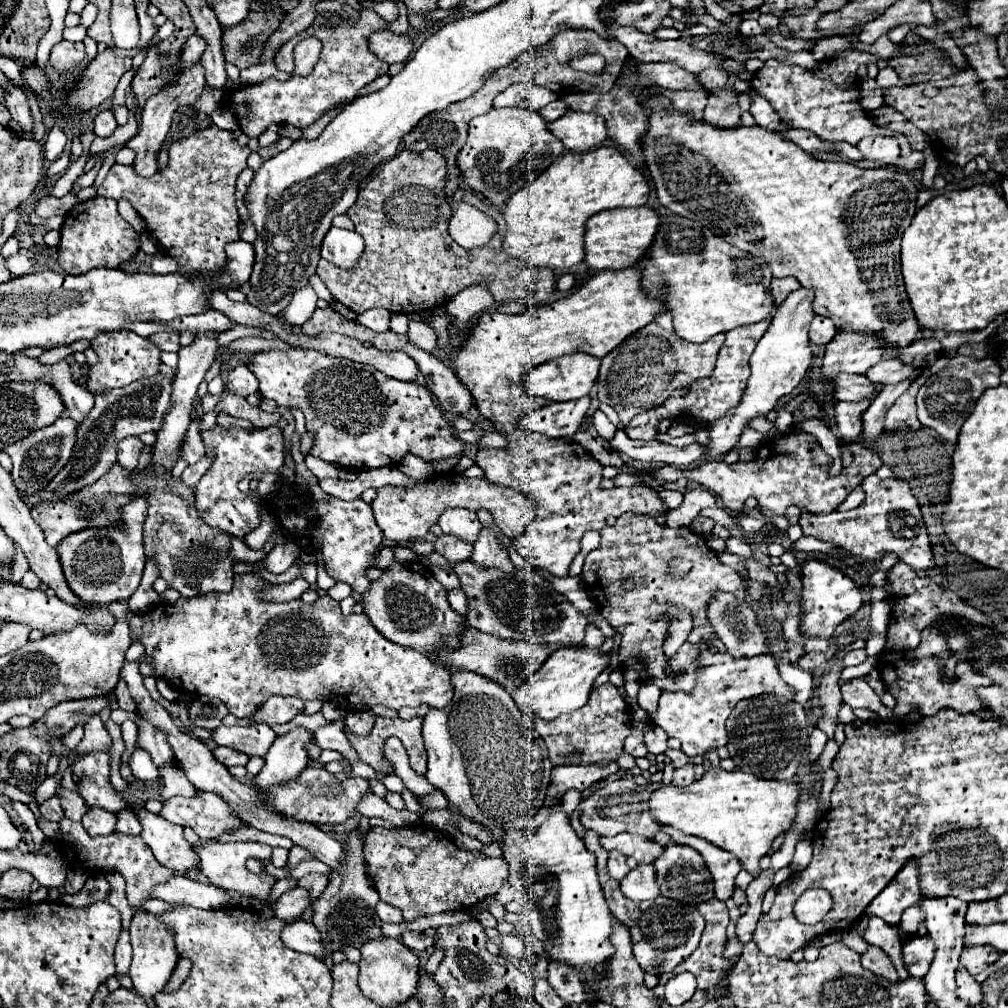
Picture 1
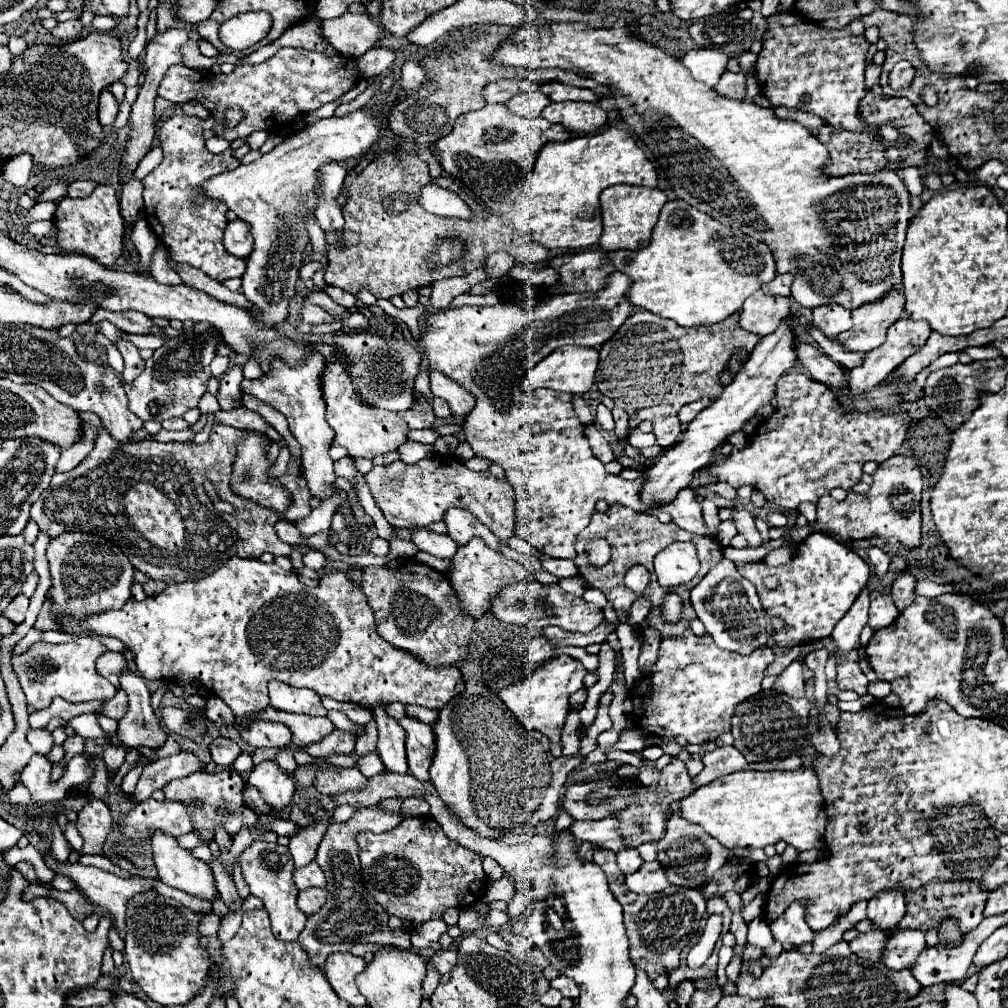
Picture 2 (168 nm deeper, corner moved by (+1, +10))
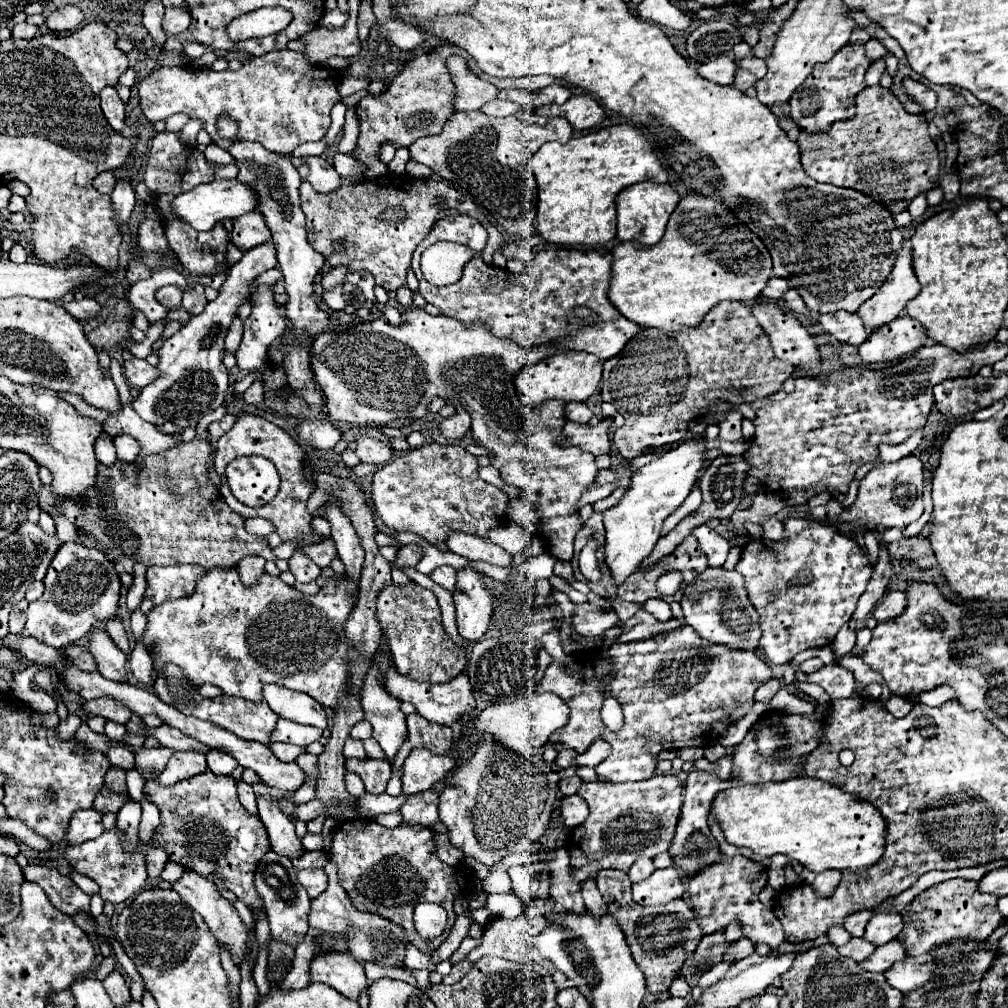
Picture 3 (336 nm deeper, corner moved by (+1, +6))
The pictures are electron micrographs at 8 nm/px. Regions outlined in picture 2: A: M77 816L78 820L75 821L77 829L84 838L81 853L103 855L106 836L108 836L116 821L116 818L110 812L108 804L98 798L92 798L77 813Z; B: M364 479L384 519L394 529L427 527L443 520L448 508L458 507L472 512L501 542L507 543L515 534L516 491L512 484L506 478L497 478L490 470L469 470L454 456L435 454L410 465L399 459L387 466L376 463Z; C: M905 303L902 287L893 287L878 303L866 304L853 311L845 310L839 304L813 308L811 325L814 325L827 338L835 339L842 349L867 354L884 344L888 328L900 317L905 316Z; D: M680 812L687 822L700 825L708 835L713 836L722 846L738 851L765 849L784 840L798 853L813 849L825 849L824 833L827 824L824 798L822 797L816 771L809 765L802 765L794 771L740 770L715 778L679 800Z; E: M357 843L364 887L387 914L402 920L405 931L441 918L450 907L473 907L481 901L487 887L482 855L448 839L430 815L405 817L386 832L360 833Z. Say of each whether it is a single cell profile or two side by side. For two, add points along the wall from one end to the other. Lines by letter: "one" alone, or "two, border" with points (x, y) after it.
A: one
B: one
C: two, border (851, 311), (851, 326), (847, 330), (842, 331), (835, 339)
D: one
E: one

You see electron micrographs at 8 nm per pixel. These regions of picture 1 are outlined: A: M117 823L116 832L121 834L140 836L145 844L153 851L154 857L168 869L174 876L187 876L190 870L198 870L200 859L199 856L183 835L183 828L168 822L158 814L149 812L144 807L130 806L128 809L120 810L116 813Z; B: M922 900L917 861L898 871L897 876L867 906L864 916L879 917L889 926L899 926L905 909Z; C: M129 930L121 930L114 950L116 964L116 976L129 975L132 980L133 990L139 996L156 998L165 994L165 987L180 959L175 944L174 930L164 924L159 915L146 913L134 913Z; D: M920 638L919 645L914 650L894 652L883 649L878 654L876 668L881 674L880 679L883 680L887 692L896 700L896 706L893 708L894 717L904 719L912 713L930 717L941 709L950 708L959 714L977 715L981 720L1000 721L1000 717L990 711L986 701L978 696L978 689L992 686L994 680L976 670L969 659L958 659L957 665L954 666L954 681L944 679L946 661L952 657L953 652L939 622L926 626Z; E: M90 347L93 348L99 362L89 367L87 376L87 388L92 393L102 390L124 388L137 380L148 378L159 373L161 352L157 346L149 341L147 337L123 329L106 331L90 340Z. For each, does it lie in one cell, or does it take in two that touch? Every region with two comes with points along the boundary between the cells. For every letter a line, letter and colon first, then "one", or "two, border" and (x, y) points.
A: two, border (134, 806), (133, 809), (141, 825), (140, 834)
B: one
C: two, border (129, 930), (131, 961), (128, 973)
D: one
E: one

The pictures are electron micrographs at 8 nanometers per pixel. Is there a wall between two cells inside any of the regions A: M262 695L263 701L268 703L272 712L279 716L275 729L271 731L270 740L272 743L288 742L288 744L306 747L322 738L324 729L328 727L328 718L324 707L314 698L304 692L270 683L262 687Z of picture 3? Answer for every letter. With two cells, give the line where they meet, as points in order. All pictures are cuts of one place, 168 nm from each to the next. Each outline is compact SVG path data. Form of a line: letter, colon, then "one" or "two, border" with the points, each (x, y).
A: two, border (279, 718), (290, 719), (305, 725), (313, 725), (323, 730)

